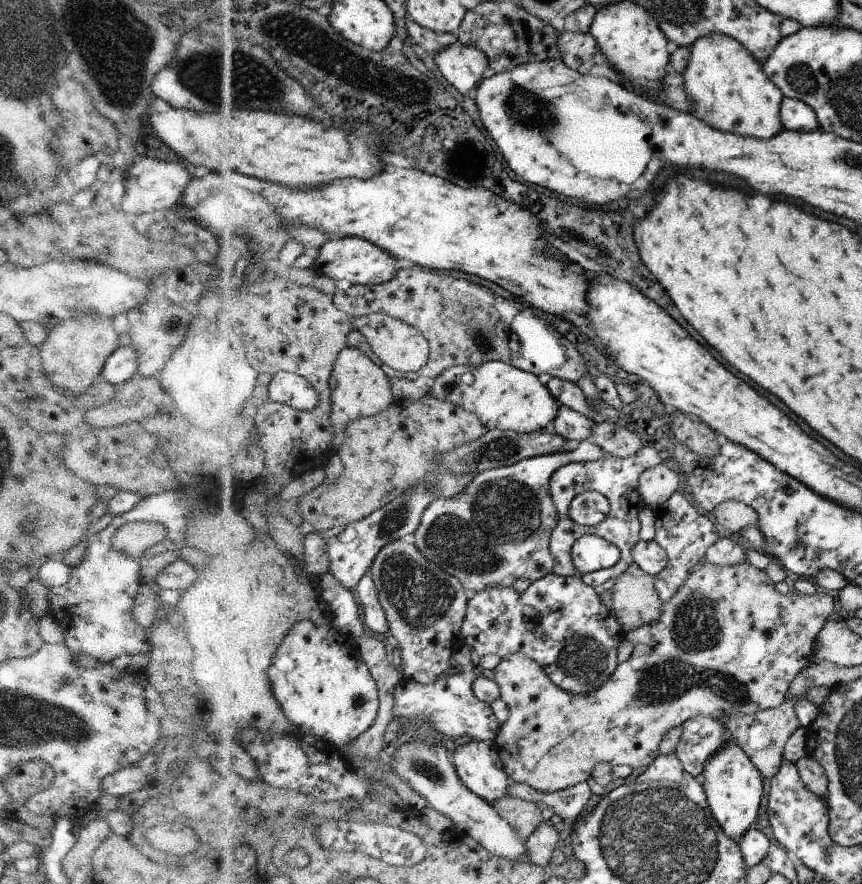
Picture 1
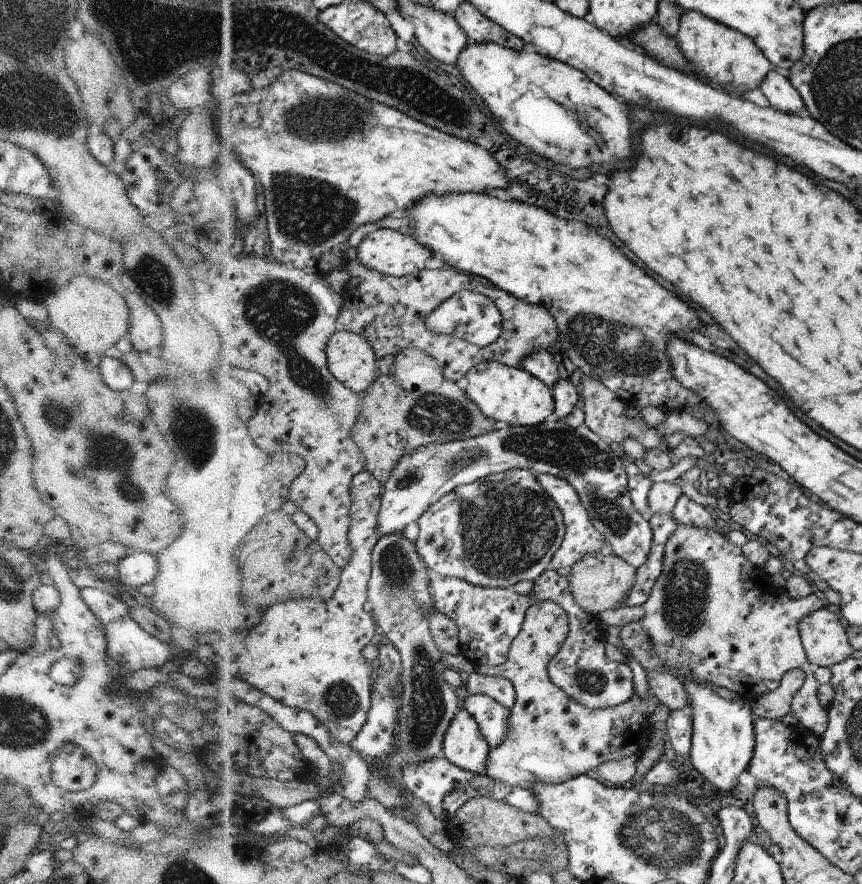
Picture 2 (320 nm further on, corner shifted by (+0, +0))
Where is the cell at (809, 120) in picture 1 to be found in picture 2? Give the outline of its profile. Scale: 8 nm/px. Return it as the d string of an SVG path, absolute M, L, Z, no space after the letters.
M769 70L768 76L759 87L774 110L789 113L805 106L794 85L776 71Z

